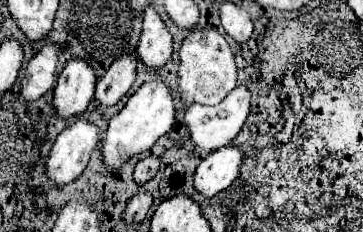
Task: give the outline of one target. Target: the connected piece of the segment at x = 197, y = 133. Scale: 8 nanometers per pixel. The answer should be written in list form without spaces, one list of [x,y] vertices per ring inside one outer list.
[[[239,85],[219,105],[213,105],[213,107],[199,105],[199,103],[191,105],[185,111],[185,125],[189,129],[189,137],[195,143],[195,147],[207,149],[207,151],[217,151],[217,149],[229,145],[235,139],[235,135],[241,131],[241,127],[249,115],[249,109],[251,109],[249,99],[251,99],[249,91],[243,85]]]

